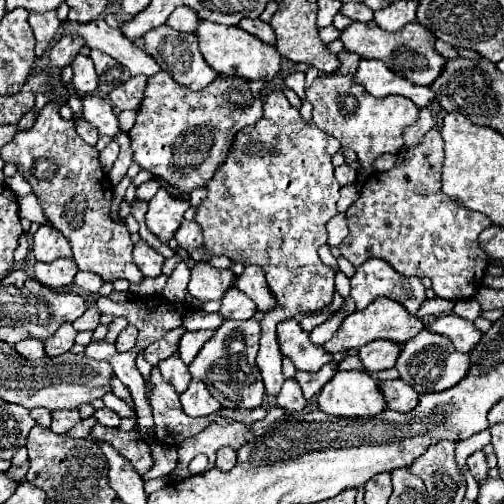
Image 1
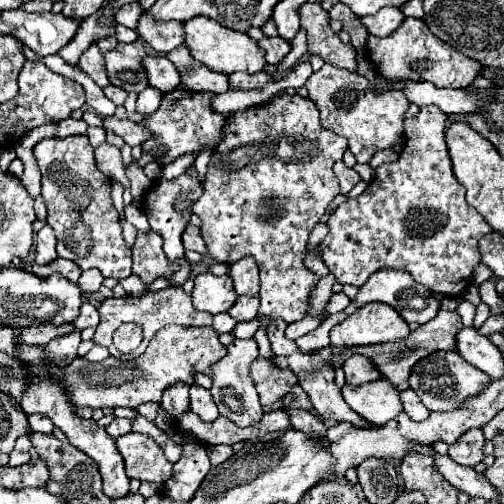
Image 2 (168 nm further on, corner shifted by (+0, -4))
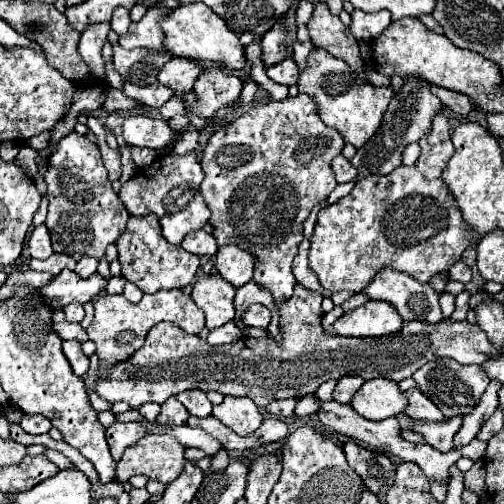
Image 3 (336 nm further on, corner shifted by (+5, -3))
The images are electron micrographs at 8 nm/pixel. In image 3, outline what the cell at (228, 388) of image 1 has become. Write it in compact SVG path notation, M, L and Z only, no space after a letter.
M227 395L221 405L213 407L213 417L223 421L239 435L251 435L259 429L263 415L247 397L231 397Z

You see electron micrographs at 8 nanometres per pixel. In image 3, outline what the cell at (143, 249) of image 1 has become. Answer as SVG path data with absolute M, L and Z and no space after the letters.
M155 215L131 217L125 235L115 243L119 249L119 263L123 277L135 283L143 293L157 293L161 289L181 289L189 285L199 269L199 257L183 247L171 245L163 239L159 219Z

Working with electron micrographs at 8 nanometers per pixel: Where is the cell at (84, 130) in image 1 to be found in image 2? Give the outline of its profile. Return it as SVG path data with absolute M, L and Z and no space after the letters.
M66 118L66 120L58 122L54 138L66 138L66 136L72 136L72 134L86 134L86 128L88 128L88 124L84 120Z

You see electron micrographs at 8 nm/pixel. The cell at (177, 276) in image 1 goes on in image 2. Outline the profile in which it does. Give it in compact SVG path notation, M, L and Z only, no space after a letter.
M190 170L182 172L178 178L174 180L154 180L154 186L148 188L148 192L142 196L142 210L150 222L150 228L160 232L160 236L164 238L164 252L168 256L168 260L178 260L184 256L184 246L182 246L182 232L184 228L190 224L190 216L192 216L192 204L202 196L204 188L202 182L198 180L196 174L192 174Z

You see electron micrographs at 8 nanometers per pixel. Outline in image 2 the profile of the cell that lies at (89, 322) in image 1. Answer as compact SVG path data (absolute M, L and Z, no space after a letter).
M84 302L80 306L80 316L74 320L74 326L78 330L84 330L84 328L90 328L90 326L98 326L98 322L100 322L100 316L98 316L96 306L92 306L90 302Z

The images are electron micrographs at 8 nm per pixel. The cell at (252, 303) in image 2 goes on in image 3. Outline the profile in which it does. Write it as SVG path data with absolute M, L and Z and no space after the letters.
M247 283L243 285L241 289L237 289L237 295L235 295L235 317L241 319L245 315L245 311L255 305L255 303L261 303L261 305L267 305L267 308L272 312L272 320L269 325L268 333L273 335L276 341L281 343L281 334L279 333L279 311L275 306L271 293L267 293L263 287L257 287L257 283Z

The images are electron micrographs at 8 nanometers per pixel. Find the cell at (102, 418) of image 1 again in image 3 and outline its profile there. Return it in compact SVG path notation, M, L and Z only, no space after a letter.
M113 423L111 427L107 427L107 443L113 459L119 461L125 447L137 443L141 435L145 435L145 429L139 423Z

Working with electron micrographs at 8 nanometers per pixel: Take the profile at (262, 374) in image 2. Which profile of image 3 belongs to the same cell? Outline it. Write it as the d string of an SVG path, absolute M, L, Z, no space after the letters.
M297 285L295 295L279 307L279 325L283 327L281 345L267 337L243 337L231 345L211 347L199 335L189 335L181 327L161 321L149 331L139 351L123 363L113 363L107 377L97 373L93 391L109 403L125 401L131 409L137 409L143 403L165 403L169 397L191 389L249 397L259 409L263 409L275 399L299 399L311 395L329 377L387 377L399 383L431 359L451 357L463 365L471 365L483 363L489 355L501 353L489 343L481 327L453 319L443 319L439 323L409 321L399 333L373 339L353 339L351 343L347 337L329 335L321 329L321 301L323 295Z

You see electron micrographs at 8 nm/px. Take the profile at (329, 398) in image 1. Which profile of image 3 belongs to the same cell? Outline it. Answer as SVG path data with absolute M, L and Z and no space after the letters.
M371 379L353 395L351 407L369 421L381 421L407 407L405 393L391 379Z

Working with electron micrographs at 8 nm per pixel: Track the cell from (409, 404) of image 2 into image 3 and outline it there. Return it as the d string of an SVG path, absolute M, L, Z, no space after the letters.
M409 389L409 391L405 391L405 395L409 399L405 415L413 417L413 419L429 419L429 421L445 419L443 413L435 407L435 403L429 401L419 389Z

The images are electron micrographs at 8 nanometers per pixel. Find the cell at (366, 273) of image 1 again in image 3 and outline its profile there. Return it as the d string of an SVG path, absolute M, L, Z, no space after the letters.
M389 267L381 269L361 293L369 299L391 303L403 321L439 323L443 319L439 295L431 285L417 283L409 275Z

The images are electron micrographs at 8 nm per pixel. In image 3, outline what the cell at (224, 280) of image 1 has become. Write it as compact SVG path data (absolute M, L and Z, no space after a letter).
M201 275L191 293L195 305L205 313L207 329L221 327L235 317L233 297L235 287L221 275Z

